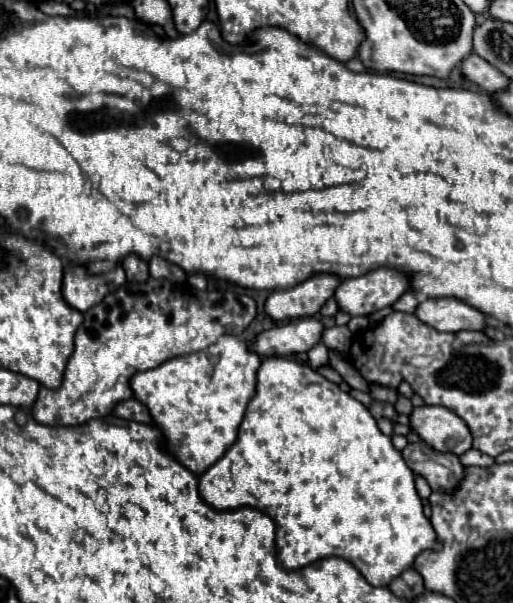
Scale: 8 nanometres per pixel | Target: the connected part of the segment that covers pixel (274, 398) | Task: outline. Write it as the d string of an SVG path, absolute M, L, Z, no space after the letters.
M267 357L261 361L261 367L257 371L257 387L255 387L255 397L249 401L245 417L239 425L237 441L225 451L225 455L215 461L205 473L199 475L199 495L203 501L215 509L239 509L239 507L253 507L263 513L267 513L277 527L277 547L279 547L279 563L283 569L299 569L305 567L317 559L325 557L343 557L351 561L361 575L375 587L387 587L391 579L395 579L403 569L413 565L413 559L425 551L425 549L439 549L441 545L437 543L435 531L429 523L429 519L423 515L423 505L421 499L415 491L415 475L403 461L401 453L391 445L391 437L383 435L377 427L377 421L371 417L371 413L349 393L339 389L339 385L331 383L317 371L313 371L309 365L301 365L297 361L289 361L283 357Z

